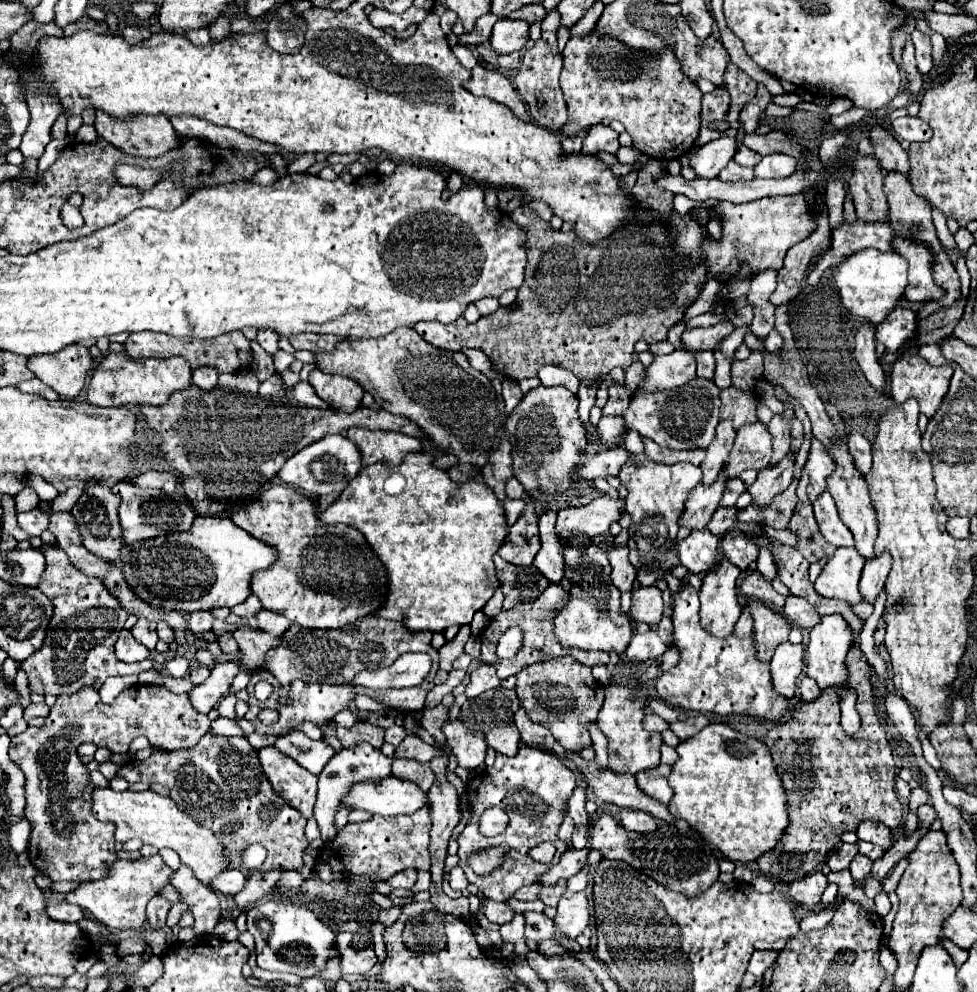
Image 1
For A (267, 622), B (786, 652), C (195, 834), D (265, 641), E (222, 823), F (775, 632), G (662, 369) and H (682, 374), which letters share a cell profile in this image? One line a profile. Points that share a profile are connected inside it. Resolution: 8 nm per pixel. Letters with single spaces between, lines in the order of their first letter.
A
B
C
D
E
F
G H

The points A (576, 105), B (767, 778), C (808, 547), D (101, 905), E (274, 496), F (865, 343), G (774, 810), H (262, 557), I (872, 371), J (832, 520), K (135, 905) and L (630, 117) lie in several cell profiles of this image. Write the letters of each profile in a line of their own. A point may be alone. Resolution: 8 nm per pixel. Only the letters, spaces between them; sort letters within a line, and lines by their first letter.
A L
B G
C
D K
E
F I
H
J

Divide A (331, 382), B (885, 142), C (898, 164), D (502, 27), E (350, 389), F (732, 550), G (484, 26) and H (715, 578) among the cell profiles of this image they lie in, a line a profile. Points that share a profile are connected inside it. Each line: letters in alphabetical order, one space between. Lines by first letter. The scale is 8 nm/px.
A E
B C
D
F
G
H

